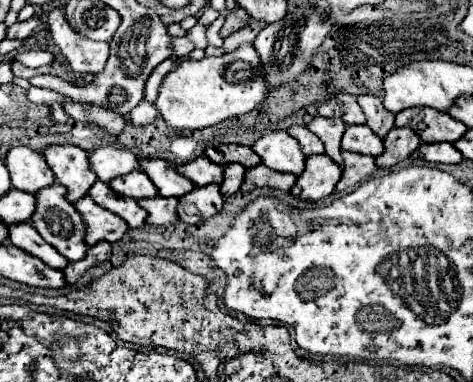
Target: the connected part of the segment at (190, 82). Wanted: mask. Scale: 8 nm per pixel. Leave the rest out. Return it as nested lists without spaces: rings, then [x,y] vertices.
[[[242,44],[240,50],[220,58],[202,58],[198,62],[182,60],[178,68],[166,74],[156,98],[156,108],[164,122],[172,128],[200,130],[214,126],[226,118],[240,116],[256,108],[266,98],[262,64],[252,44]]]

